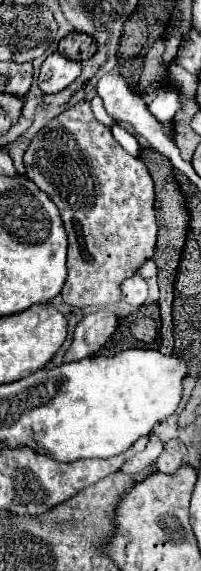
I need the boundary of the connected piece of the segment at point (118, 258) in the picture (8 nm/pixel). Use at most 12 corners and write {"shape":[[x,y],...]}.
{"shape":[[79,101],[25,151],[69,235],[61,297],[121,303],[153,179]]}

